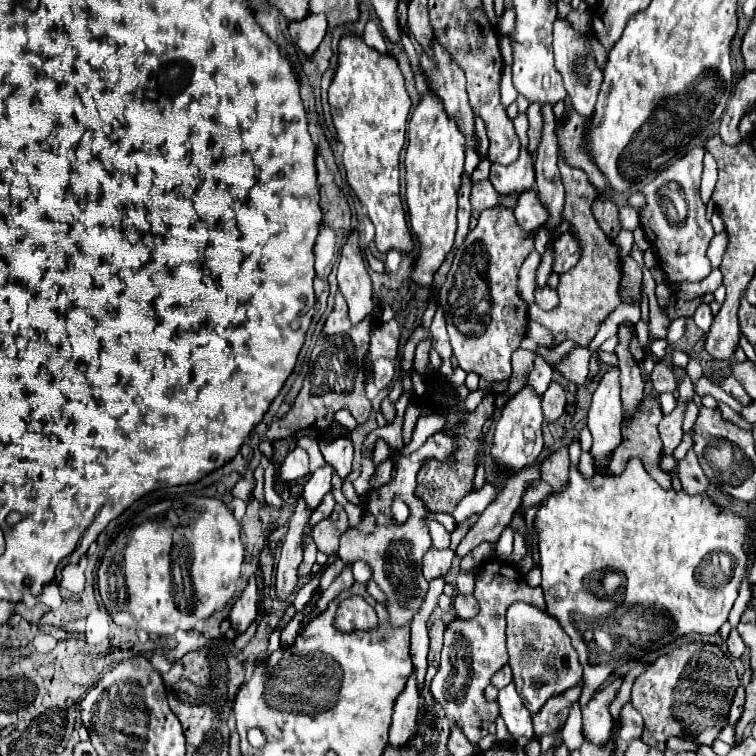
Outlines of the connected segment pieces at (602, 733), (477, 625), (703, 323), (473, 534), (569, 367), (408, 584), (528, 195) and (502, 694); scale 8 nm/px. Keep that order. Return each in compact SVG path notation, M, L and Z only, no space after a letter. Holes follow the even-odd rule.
M615 677L613 683L609 683L599 693L595 693L589 705L583 707L583 735L591 739L595 745L605 745L611 737L613 723L609 715L609 705L615 699L623 681L625 677Z
M487 559L485 565L481 565L475 571L475 599L481 601L481 615L477 615L475 619L463 621L463 623L449 623L445 629L445 645L441 651L441 665L437 675L431 681L431 693L435 697L435 701L443 707L445 715L455 719L455 723L463 729L465 737L477 745L477 741L481 737L487 735L487 727L491 721L497 719L499 709L497 709L497 701L485 701L485 687L491 683L491 677L507 663L507 647L506 647L506 611L509 603L515 601L525 601L529 605L535 605L539 609L545 609L545 601L543 601L543 593L541 587L529 587L525 585L523 575L517 571L515 565L503 561L503 559ZM459 671L465 671L465 683L461 689L455 689L455 679L459 677Z
M701 303L701 305L699 305L699 309L695 311L693 319L695 319L695 323L699 325L699 329L703 329L703 331L707 333L707 331L709 331L709 327L711 327L711 323L713 323L711 307L709 307L707 303Z
M525 467L517 475L513 475L507 485L501 489L499 497L481 513L479 521L469 529L469 533L463 537L463 541L457 547L457 557L463 559L471 549L481 545L483 541L495 543L505 529L505 525L511 521L513 513L517 511L521 503L521 493L525 491L527 483L539 479L539 467Z
M591 341L587 347L577 347L563 361L554 365L554 369L563 373L567 379L571 379L579 387L581 383L587 381L587 377L589 377L589 359L599 347L601 347L601 343L597 343L597 341Z
M437 431L427 439L427 443L421 449L417 449L409 457L391 455L389 459L395 461L397 475L393 477L393 481L389 481L377 489L371 489L367 493L361 523L353 529L347 529L341 535L339 557L345 563L365 561L371 567L371 579L379 585L379 589L387 597L385 607L387 607L393 627L411 625L411 621L413 621L415 613L421 609L423 599L429 589L429 583L421 573L421 557L431 547L431 537L429 537L429 529L427 529L429 511L425 511L425 503L415 493L417 491L417 471L423 465L423 461L431 459L431 457L437 461L443 461L443 463L445 461L455 463L457 449L459 449L459 437L455 433ZM395 499L401 499L409 507L409 519L405 523L397 523L391 513L391 505Z
M529 189L517 197L515 219L525 233L535 233L547 221L547 211L541 205L535 189Z
M505 685L499 691L499 707L501 707L501 717L509 729L509 733L513 735L513 739L517 741L517 745L523 749L531 739L533 739L533 721L531 721L531 713L525 709L519 693L515 691L515 685Z

